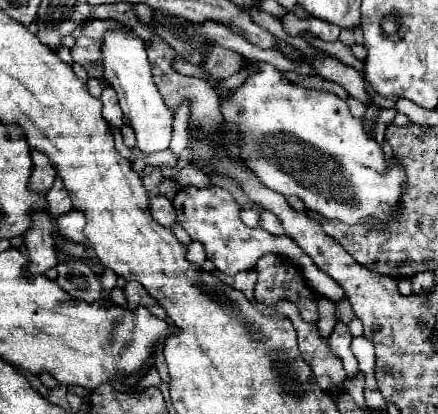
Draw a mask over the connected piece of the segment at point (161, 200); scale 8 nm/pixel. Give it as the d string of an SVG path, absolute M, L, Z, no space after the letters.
M155 195L149 199L149 211L151 211L153 219L157 219L163 227L171 227L177 221L177 215L175 215L171 201L163 195Z

